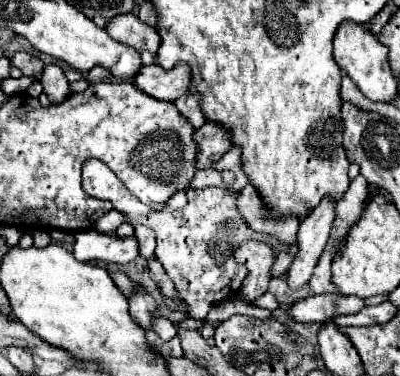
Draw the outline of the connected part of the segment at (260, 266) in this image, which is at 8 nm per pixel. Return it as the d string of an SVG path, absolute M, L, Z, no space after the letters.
M245 241L239 245L239 251L235 253L237 262L247 265L249 275L243 281L241 293L247 299L257 299L267 291L267 285L271 281L271 267L275 263L275 253L273 247L261 241Z

